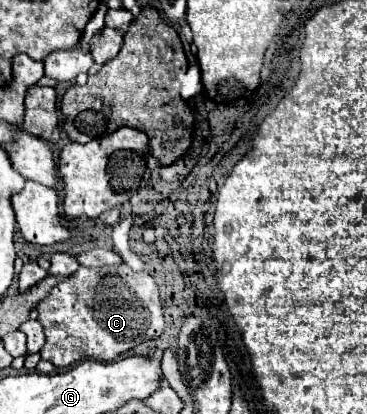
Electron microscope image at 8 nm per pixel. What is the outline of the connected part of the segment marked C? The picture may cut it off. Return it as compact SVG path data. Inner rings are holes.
M125 262L105 268L79 266L77 272L57 282L47 300L37 304L47 342L41 358L57 368L67 368L85 358L111 362L137 344L161 336L165 322L155 280L147 272L135 272Z

